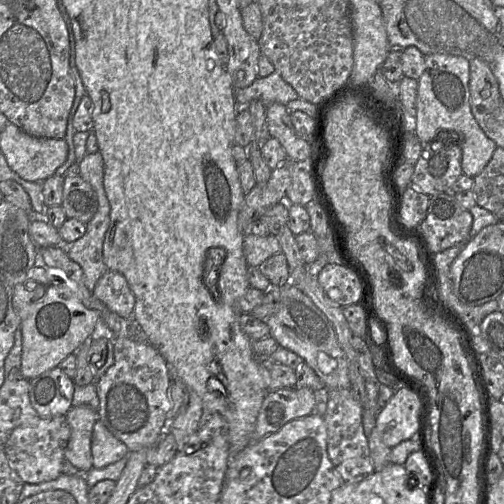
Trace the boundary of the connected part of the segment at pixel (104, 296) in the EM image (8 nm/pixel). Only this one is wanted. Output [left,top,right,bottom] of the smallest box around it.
[93,270,135,319]

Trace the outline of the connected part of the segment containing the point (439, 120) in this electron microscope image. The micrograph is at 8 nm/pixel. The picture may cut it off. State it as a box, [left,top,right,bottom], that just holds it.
[415,54,498,178]

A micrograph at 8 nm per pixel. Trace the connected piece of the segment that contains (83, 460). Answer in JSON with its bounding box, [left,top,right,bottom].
[64,406,98,473]

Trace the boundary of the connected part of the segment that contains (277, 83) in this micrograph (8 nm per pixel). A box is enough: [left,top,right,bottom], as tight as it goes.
[235,70,298,108]

